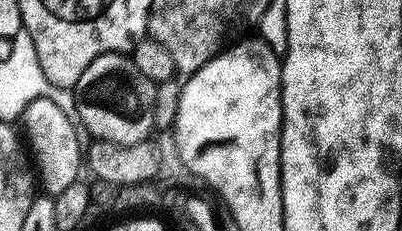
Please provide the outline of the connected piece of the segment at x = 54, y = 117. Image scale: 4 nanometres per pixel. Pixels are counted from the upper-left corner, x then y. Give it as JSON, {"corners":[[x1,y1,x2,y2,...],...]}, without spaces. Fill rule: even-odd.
{"corners":[[46,97,35,99,24,108,21,123,27,126,25,139,29,144,30,154,33,156,33,163,37,168,37,179,42,190,52,197,60,195,65,189,69,189,69,185,73,185,80,178,80,132,77,130,76,124],[75,128,77,132,75,132],[29,142,31,142,31,147]]}

